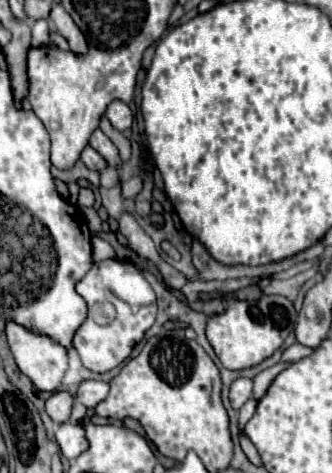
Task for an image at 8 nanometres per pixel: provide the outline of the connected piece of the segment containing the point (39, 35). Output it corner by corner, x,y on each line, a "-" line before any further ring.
38,19
32,27
32,47
42,47
48,45
50,37
48,37
48,21
46,19

